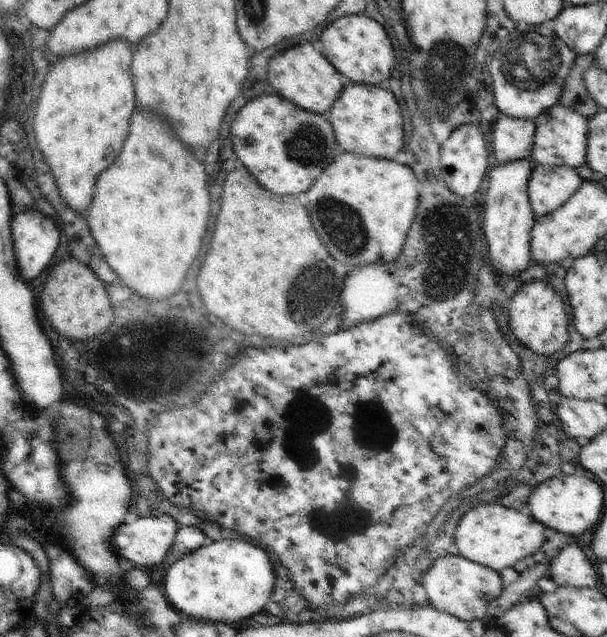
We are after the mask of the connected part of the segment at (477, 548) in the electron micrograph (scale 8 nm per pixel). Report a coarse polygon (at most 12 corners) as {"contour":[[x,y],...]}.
{"contour":[[501,504],[460,519],[461,557],[500,572],[537,553],[546,525]]}

